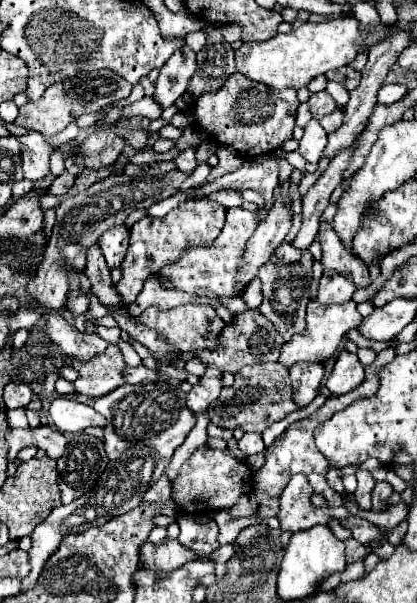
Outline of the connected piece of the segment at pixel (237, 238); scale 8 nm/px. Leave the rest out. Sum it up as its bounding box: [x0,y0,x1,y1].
[159,208,257,296]

